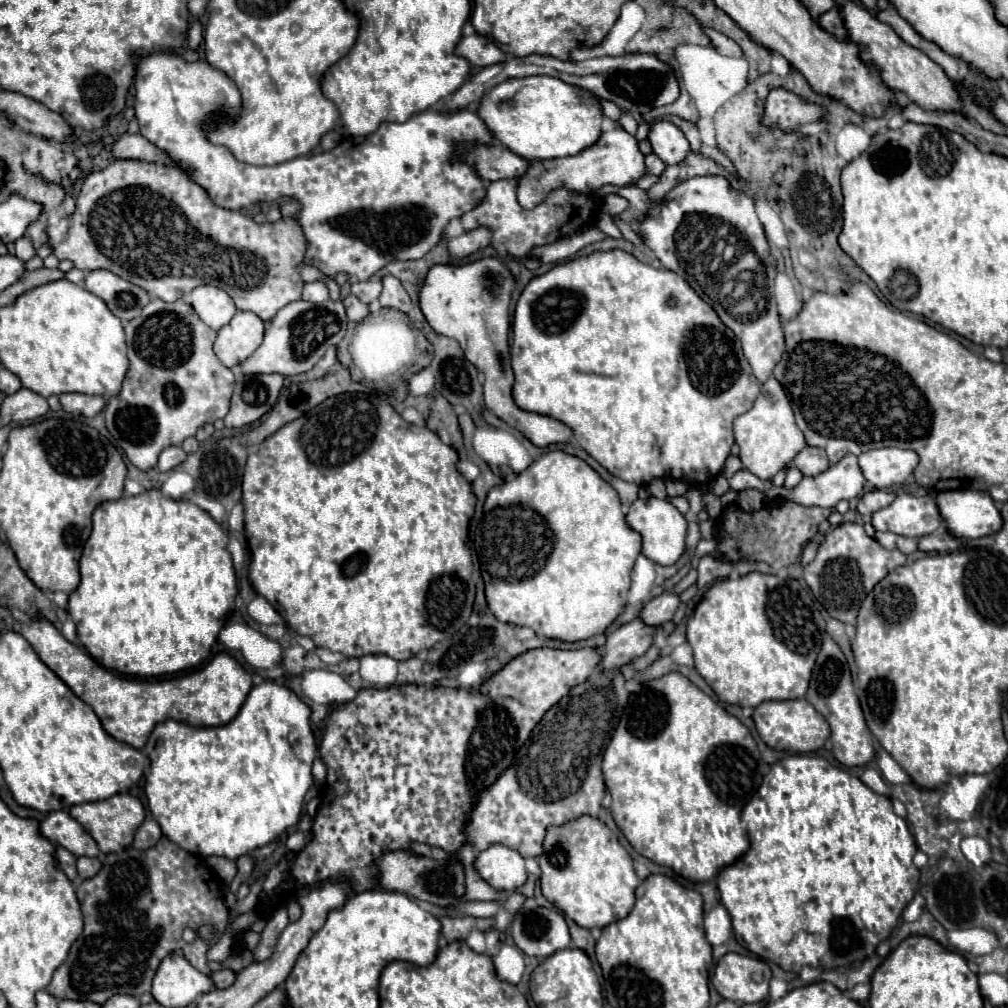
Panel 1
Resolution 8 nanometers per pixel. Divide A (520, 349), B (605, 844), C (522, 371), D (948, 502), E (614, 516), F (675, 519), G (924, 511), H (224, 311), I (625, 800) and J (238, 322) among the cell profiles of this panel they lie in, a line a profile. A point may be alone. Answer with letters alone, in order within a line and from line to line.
A C
B
D
E
F
G
H
I
J

